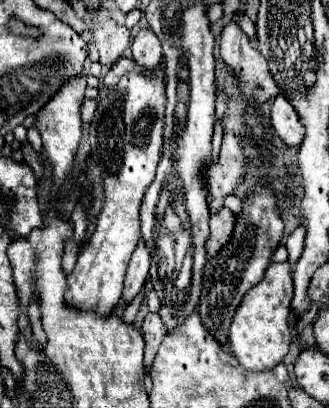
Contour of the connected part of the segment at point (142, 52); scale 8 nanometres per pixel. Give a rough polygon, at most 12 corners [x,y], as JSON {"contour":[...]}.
{"contour":[[138,29],[132,57],[142,67],[162,63],[160,39],[152,29]]}

